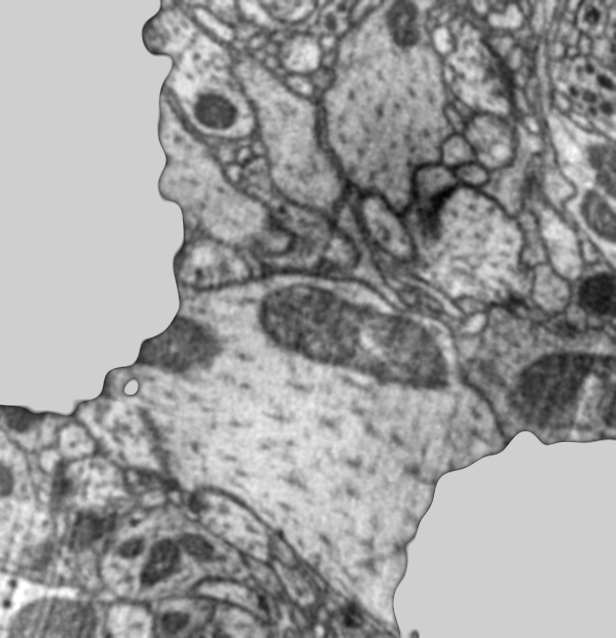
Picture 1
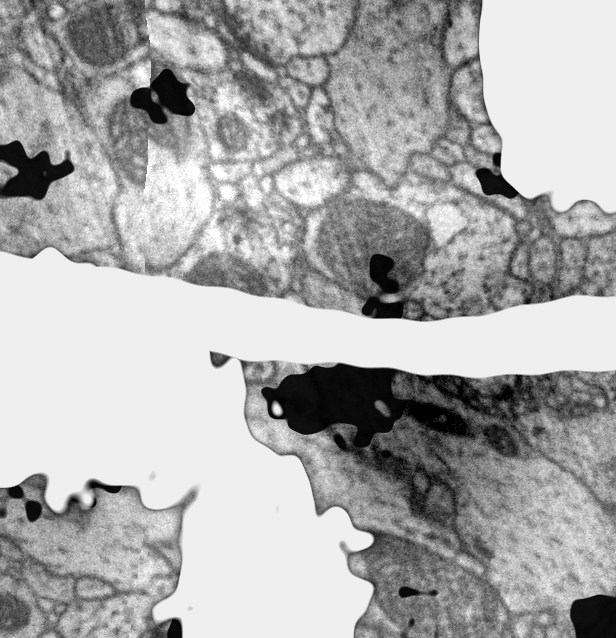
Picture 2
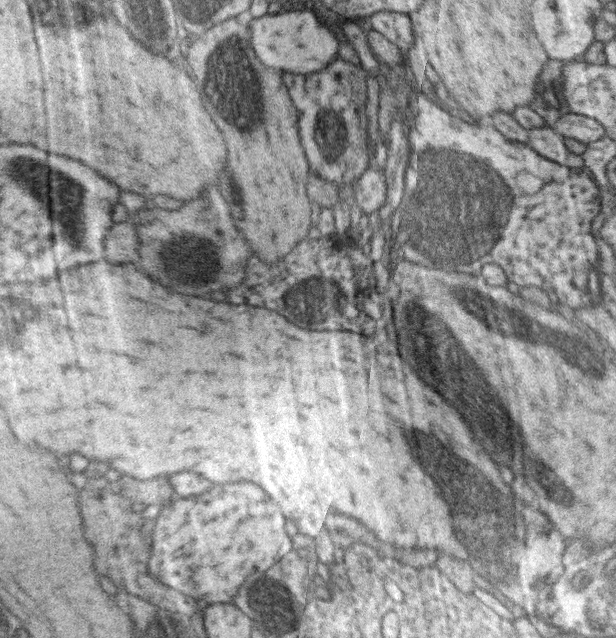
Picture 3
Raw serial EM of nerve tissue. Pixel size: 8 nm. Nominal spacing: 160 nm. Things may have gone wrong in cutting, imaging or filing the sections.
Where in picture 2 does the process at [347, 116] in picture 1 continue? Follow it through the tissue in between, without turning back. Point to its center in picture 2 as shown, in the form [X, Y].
[391, 103]

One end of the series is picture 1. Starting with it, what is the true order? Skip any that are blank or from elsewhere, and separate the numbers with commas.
1, 2, 3

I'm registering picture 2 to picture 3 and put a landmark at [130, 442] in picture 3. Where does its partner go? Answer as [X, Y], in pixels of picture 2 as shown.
[39, 543]

